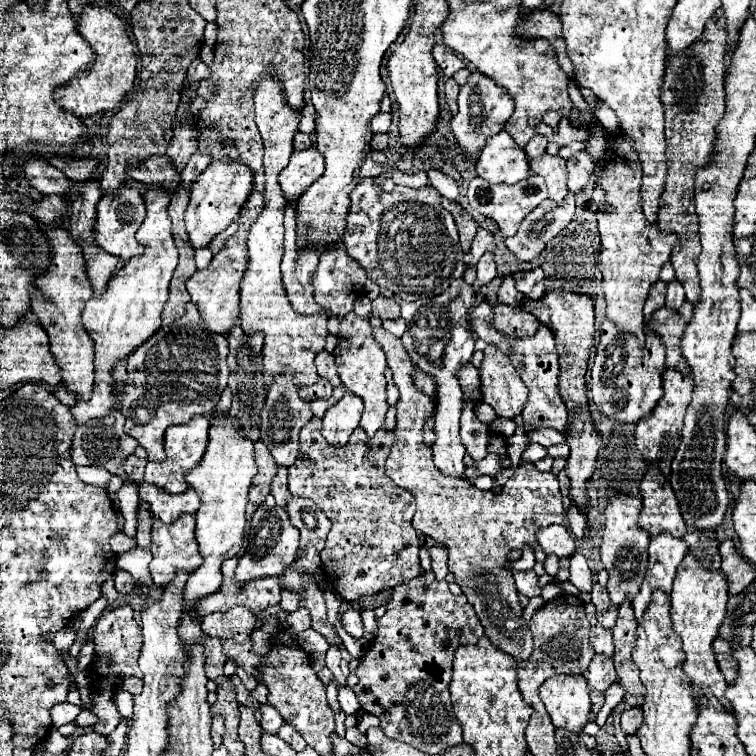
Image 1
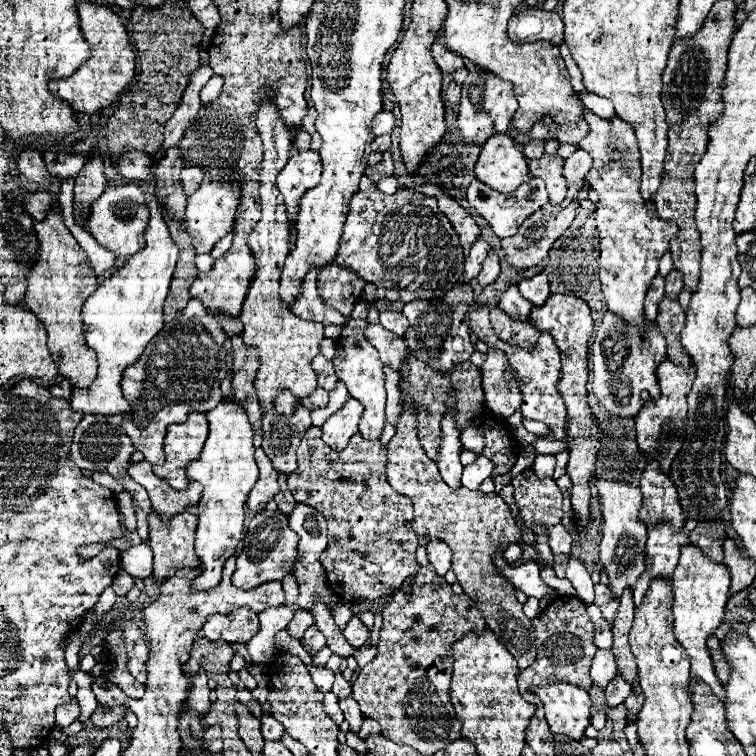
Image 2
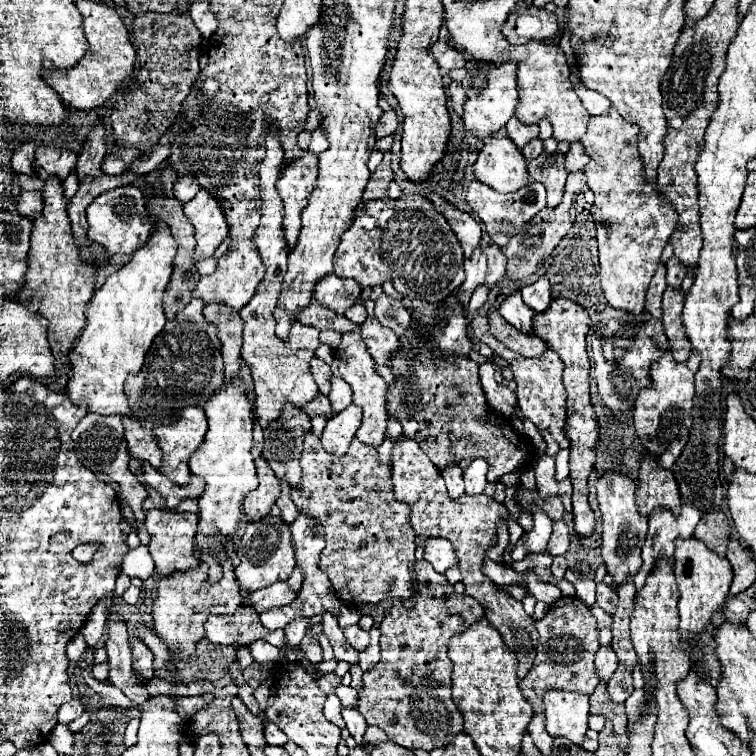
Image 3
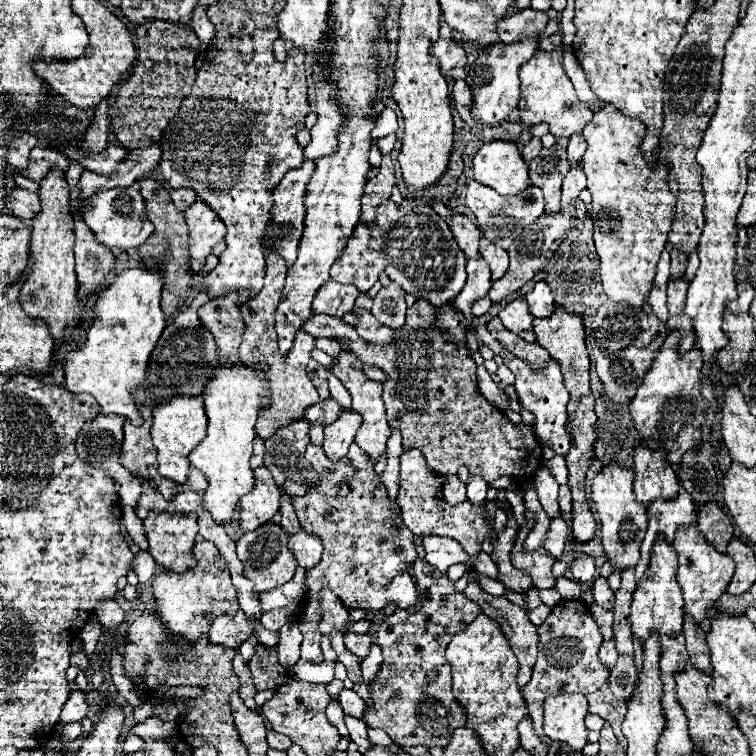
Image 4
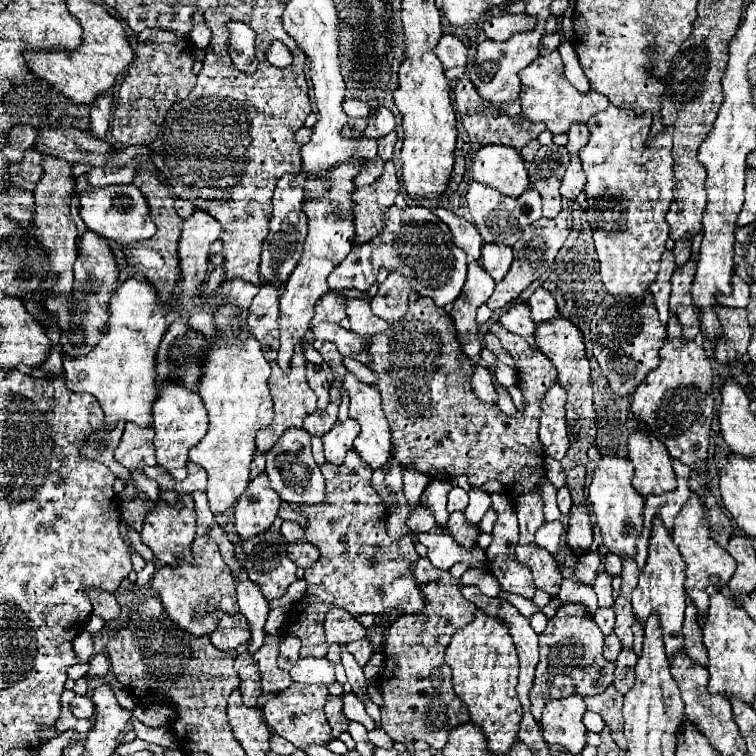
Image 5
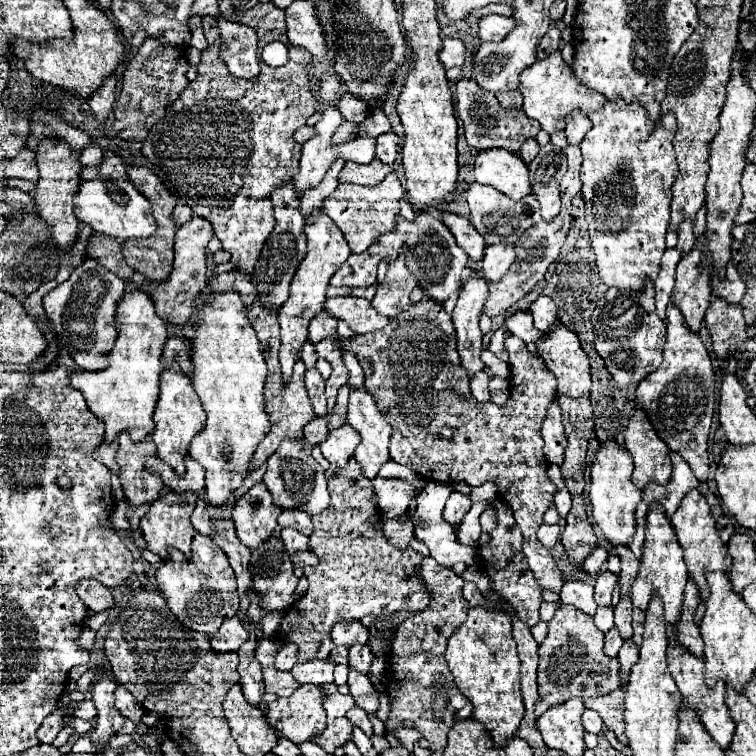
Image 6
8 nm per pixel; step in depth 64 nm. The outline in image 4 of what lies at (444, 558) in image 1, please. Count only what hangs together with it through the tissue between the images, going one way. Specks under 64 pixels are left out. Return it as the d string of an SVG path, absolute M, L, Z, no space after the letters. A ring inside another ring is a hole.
M422 536L422 546L426 550L426 560L440 572L446 572L452 564L458 564L458 562L472 564L472 558L452 538Z

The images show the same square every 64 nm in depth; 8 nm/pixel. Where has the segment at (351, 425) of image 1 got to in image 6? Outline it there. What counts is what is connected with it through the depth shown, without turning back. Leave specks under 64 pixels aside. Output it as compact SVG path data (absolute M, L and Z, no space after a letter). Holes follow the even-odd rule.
M344 424L328 432L328 438L320 444L320 450L322 450L322 456L332 466L346 466L348 460L354 456L354 450L358 444L360 444L360 434L352 432L352 428Z

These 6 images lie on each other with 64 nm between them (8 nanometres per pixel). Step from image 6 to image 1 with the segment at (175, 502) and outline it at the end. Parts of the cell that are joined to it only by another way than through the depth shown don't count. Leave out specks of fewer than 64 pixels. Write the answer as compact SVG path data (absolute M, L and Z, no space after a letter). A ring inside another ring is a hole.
M184 514L172 524L164 524L152 518L152 554L150 574L156 586L166 586L176 570L194 572L202 560L196 552L194 538L194 514Z

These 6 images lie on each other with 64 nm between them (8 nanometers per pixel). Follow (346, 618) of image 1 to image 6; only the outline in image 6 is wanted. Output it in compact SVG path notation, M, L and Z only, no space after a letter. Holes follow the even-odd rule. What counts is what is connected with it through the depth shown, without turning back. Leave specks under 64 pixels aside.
M352 646L350 648L350 666L362 674L368 674L374 656L370 654L368 646Z

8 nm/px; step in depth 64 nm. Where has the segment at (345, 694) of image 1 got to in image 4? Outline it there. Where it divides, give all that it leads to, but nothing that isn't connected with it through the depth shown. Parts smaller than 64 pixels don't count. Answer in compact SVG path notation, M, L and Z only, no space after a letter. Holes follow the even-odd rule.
M346 716L346 726L348 726L348 732L350 732L350 740L358 746L360 754L364 754L372 744L368 740L368 734L366 734L366 724L358 718L352 718L352 716Z

